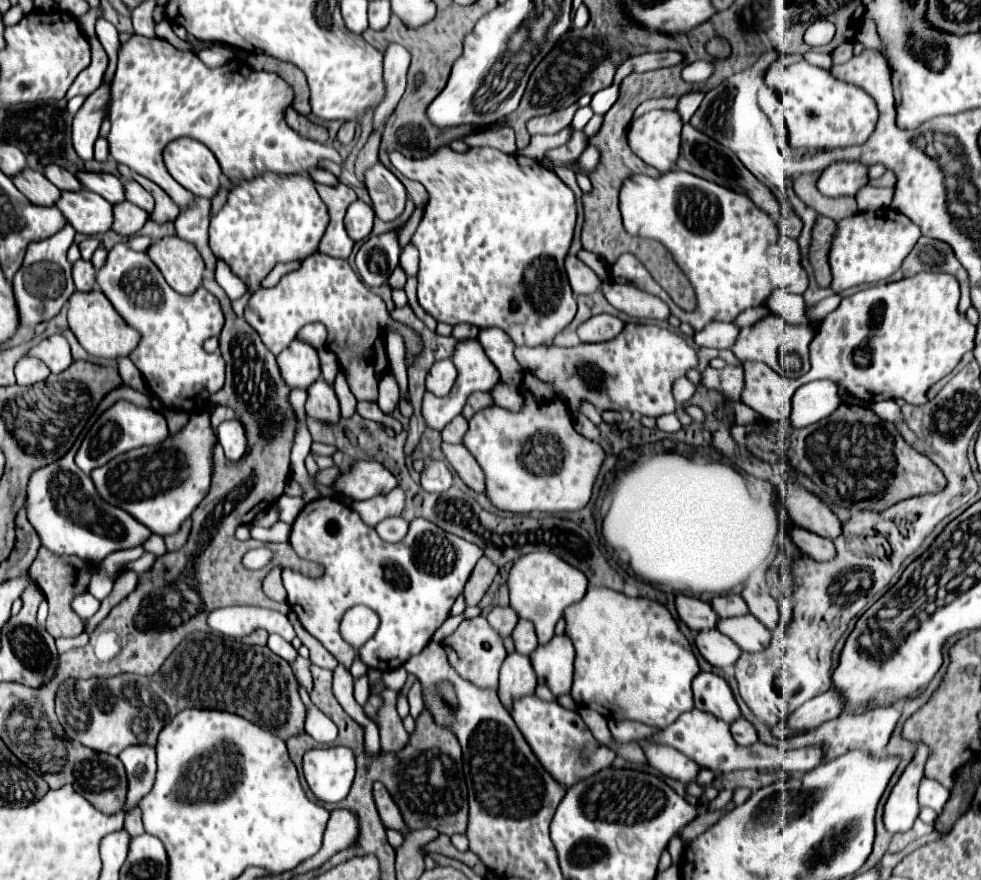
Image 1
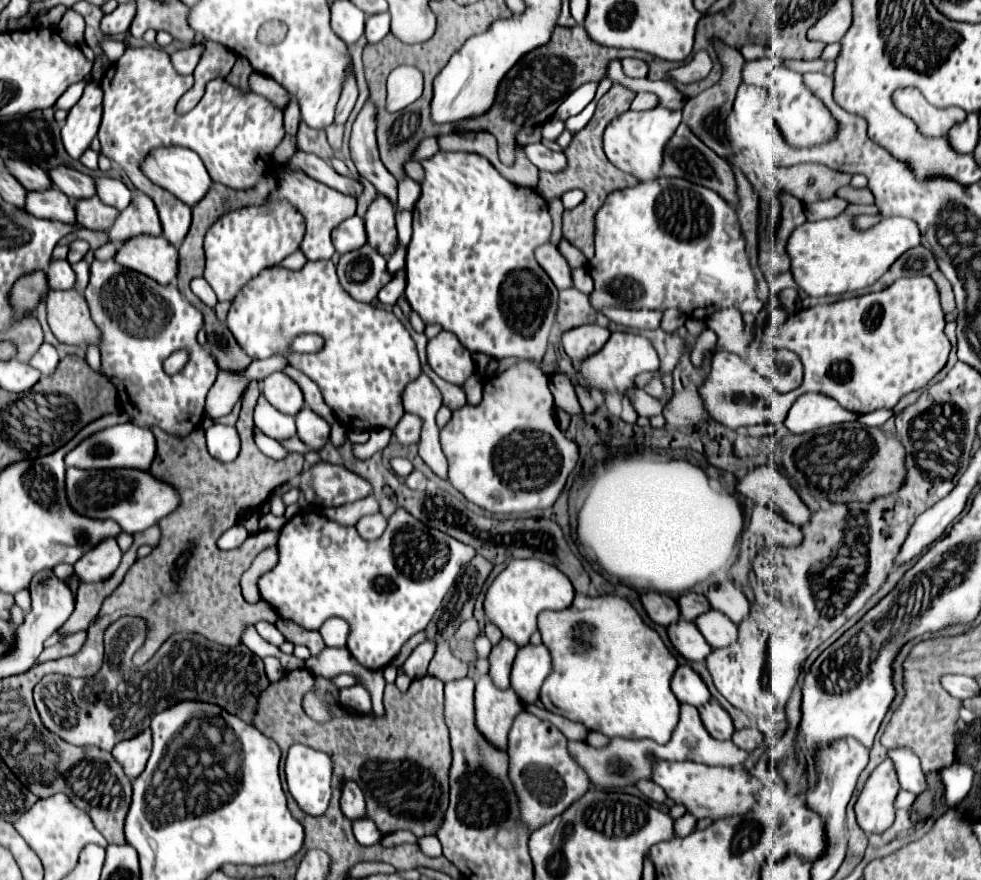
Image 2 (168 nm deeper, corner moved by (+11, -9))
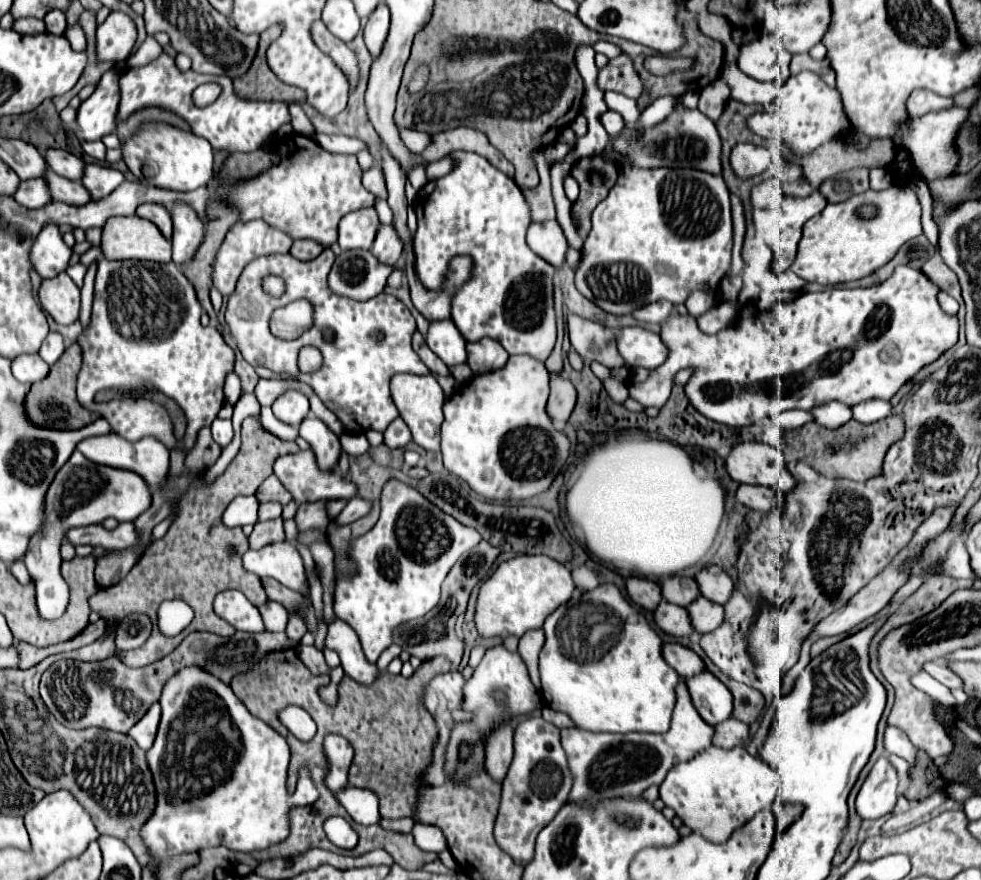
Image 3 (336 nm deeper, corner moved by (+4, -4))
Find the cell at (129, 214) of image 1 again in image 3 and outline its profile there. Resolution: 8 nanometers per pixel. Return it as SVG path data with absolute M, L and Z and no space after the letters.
M47 169L45 179L47 179L47 187L51 187L51 197L55 201L61 201L61 203L67 203L67 205L85 205L85 203L91 201L89 191L81 183L57 177L49 169Z

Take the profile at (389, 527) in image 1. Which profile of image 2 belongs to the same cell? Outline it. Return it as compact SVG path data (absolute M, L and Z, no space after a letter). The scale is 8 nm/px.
M372 514L372 516L364 516L358 524L356 530L364 540L378 540L384 534L386 528L386 518L380 514Z

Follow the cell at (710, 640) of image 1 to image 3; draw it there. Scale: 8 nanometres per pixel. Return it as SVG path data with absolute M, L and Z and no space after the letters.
M667 601L659 603L659 607L655 607L653 619L659 629L663 629L665 633L675 635L675 637L687 637L693 631L685 607L675 607L673 603L667 603Z

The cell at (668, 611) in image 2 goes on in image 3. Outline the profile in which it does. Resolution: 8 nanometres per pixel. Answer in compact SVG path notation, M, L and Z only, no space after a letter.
M627 577L625 579L625 587L627 587L627 595L631 597L631 601L641 605L647 611L653 611L661 603L661 599L663 599L659 583L651 581L651 579Z

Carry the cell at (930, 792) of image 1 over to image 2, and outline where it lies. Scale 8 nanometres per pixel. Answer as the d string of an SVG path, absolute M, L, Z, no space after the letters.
M898 748L890 750L888 756L894 760L896 772L898 772L898 782L904 790L912 792L914 796L920 796L926 790L926 776L920 768L920 760L908 750L908 748Z

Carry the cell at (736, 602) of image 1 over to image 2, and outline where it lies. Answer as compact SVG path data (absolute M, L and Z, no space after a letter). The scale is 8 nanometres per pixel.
M690 592L682 598L678 598L678 606L680 606L680 614L688 622L694 622L700 614L712 610L712 606L708 604L708 598L702 594L696 594L696 592Z

